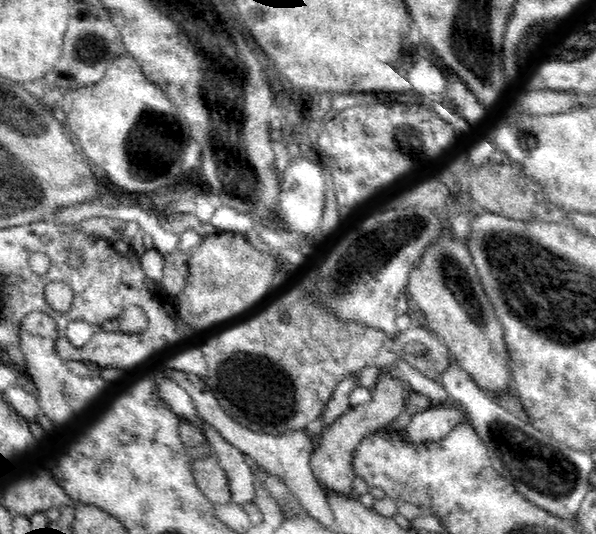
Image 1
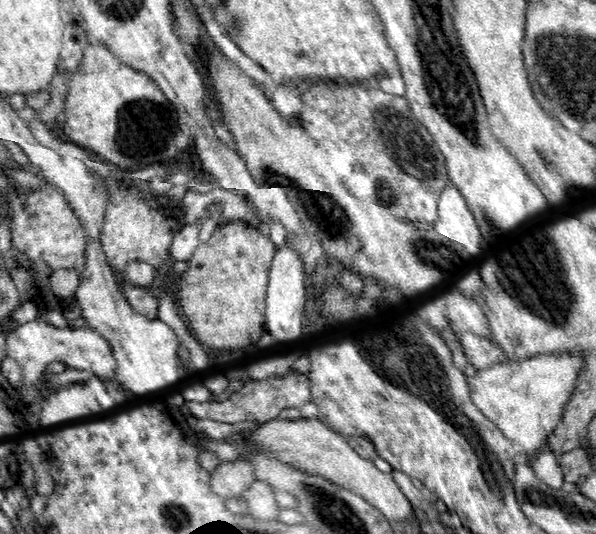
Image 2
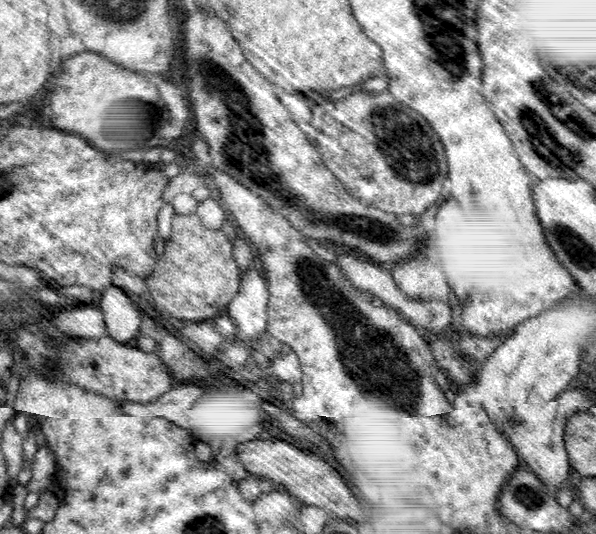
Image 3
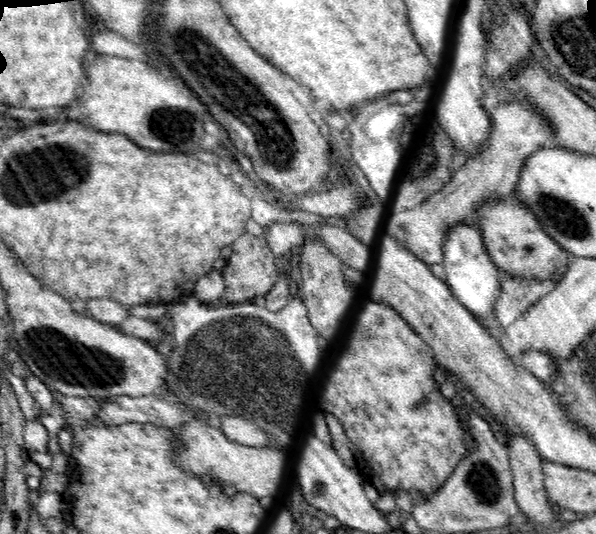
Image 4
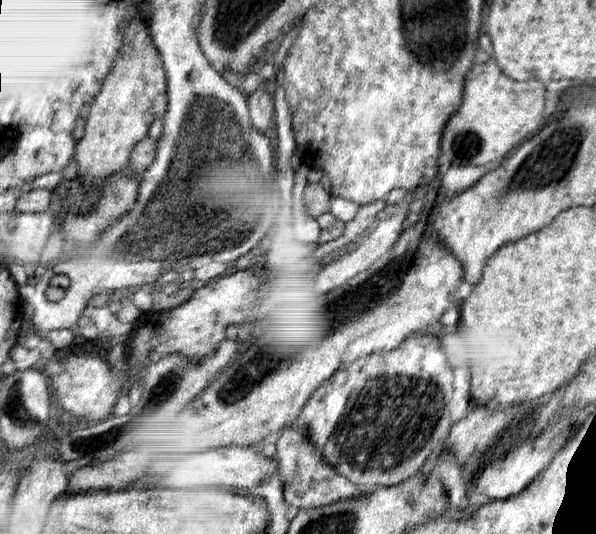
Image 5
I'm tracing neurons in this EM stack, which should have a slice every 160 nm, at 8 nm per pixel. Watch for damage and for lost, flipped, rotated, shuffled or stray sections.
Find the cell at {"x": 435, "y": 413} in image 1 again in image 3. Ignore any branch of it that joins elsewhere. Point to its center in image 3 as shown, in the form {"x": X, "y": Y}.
{"x": 521, "y": 378}

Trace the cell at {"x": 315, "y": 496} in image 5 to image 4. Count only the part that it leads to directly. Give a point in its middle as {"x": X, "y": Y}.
{"x": 491, "y": 175}

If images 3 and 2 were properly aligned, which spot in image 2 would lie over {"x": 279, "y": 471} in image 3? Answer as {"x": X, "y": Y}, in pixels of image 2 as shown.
{"x": 263, "y": 452}

